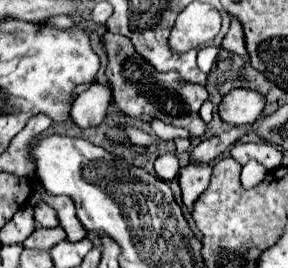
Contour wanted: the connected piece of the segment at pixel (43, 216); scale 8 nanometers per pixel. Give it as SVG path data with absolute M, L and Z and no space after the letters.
M39 202L39 204L33 208L33 218L35 218L35 222L37 222L39 226L43 226L43 228L55 228L55 226L59 226L57 212L55 212L51 206L47 206L45 202Z

